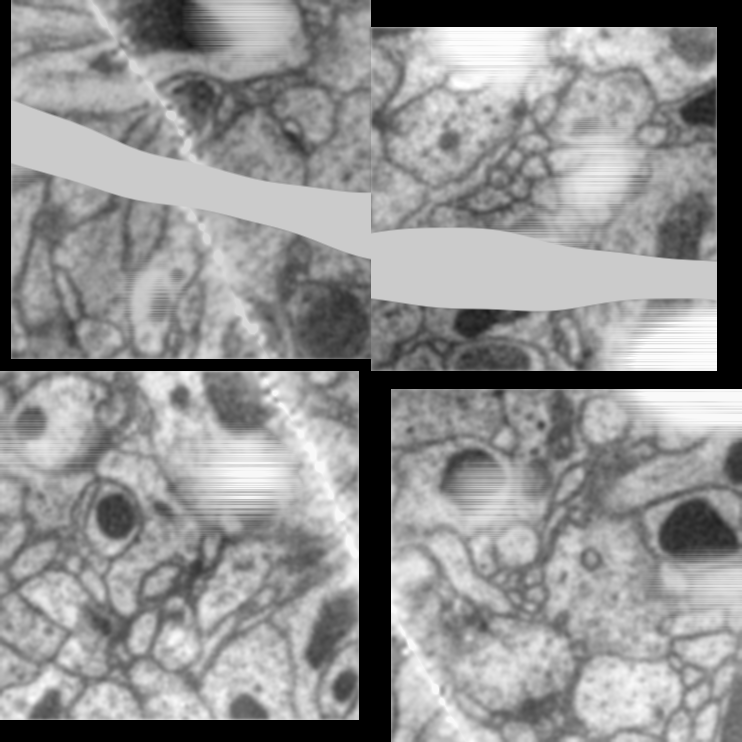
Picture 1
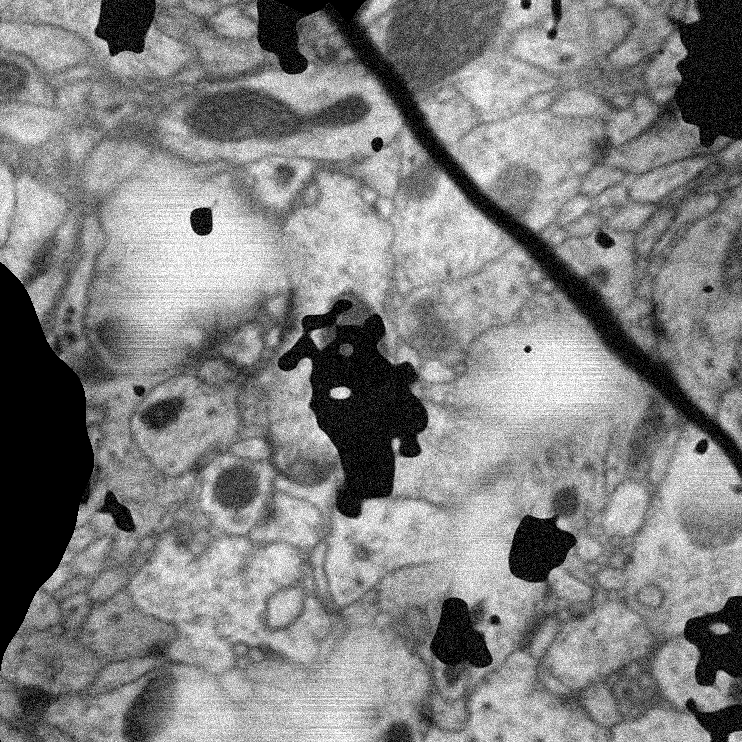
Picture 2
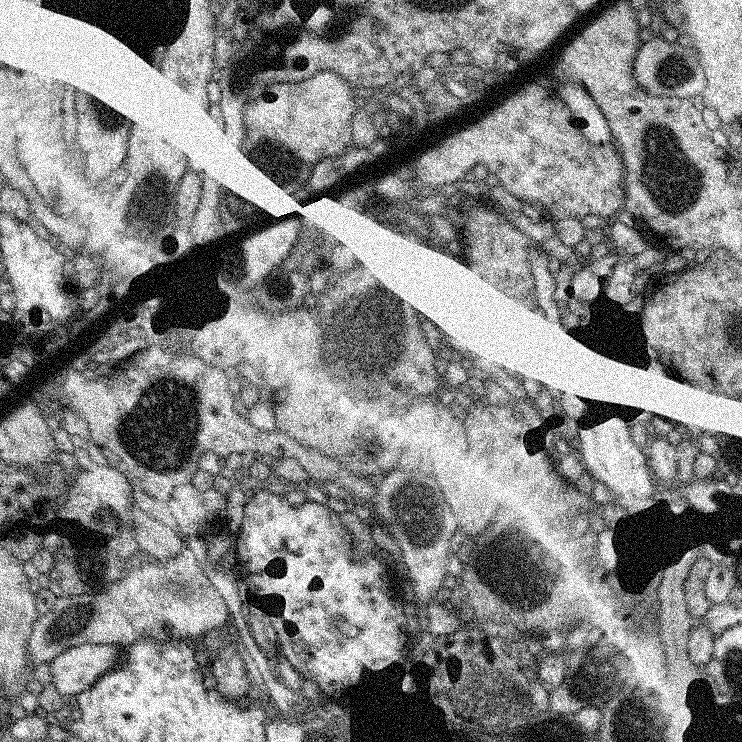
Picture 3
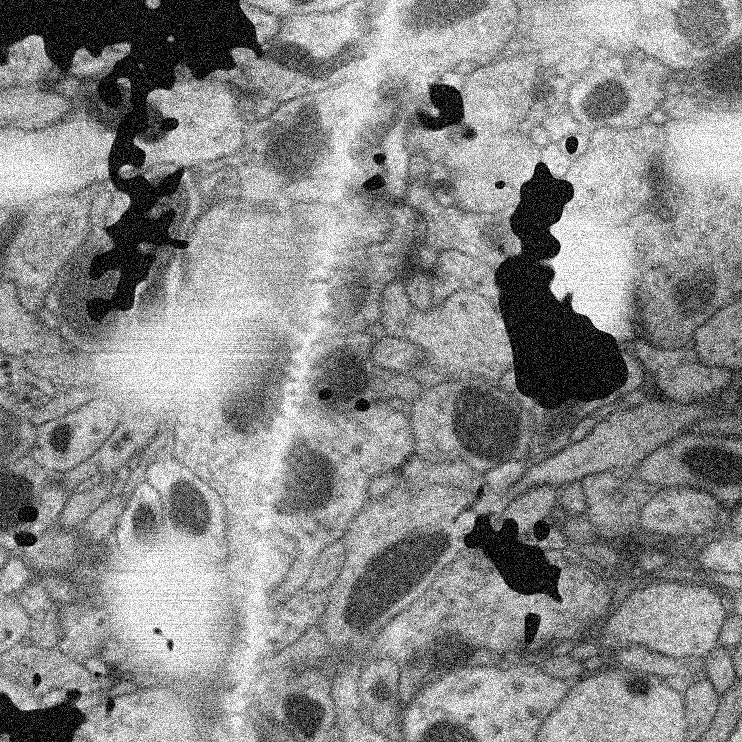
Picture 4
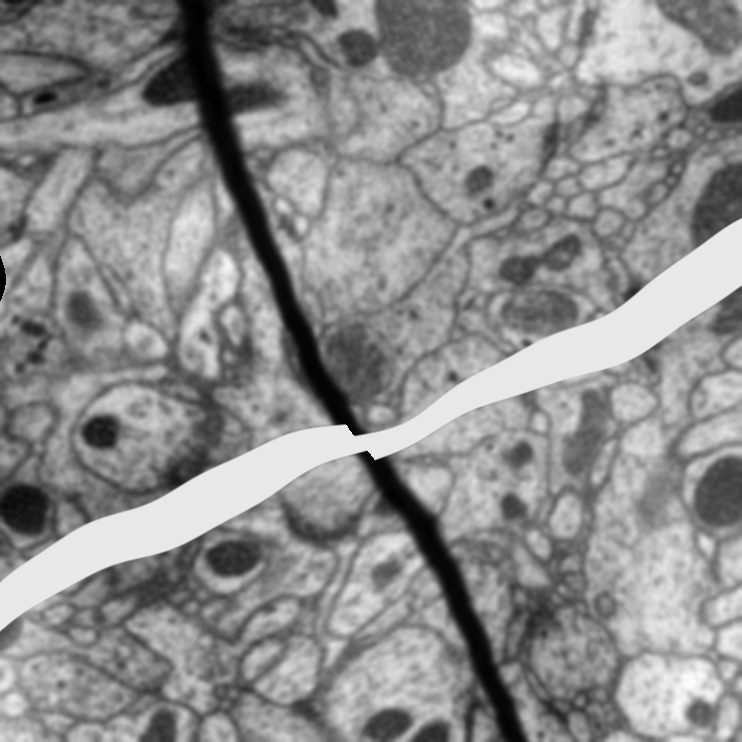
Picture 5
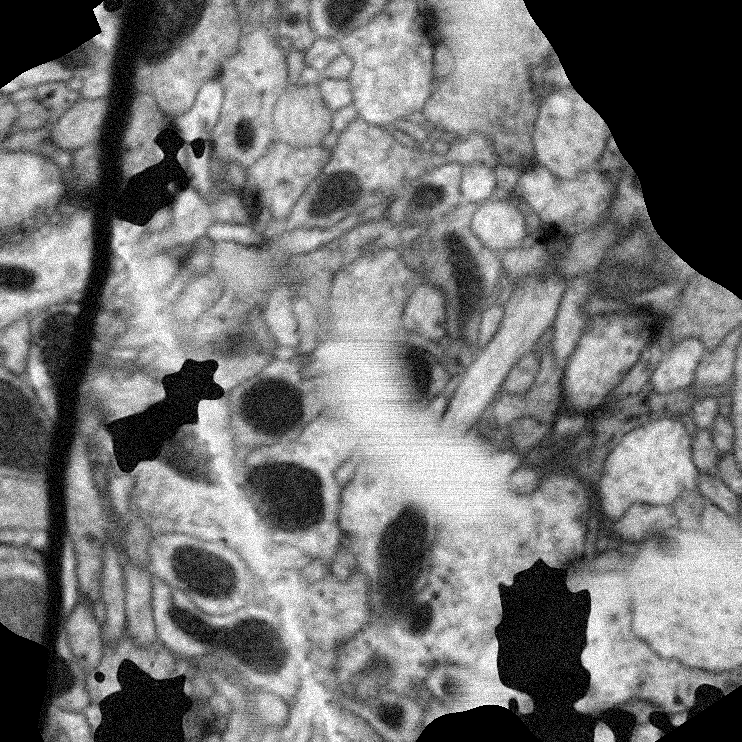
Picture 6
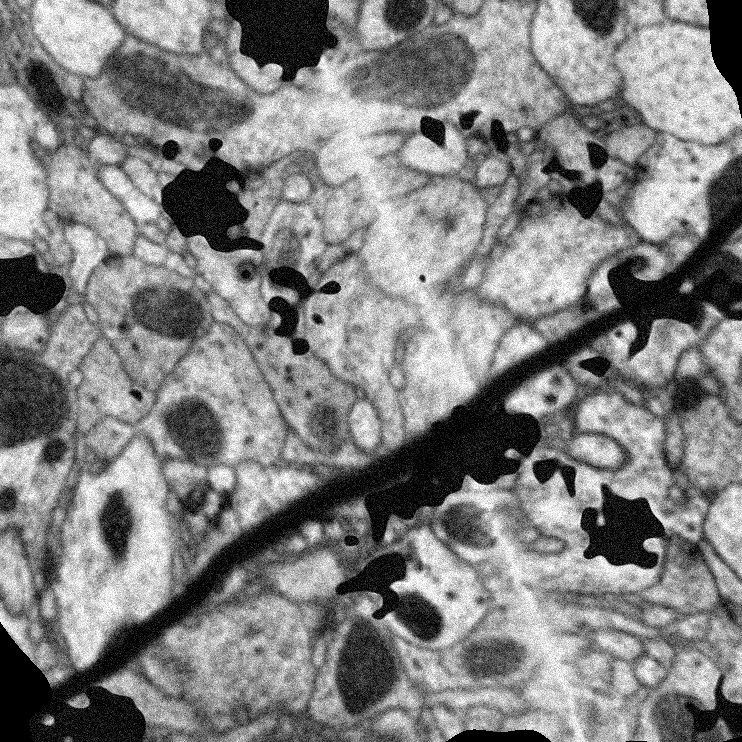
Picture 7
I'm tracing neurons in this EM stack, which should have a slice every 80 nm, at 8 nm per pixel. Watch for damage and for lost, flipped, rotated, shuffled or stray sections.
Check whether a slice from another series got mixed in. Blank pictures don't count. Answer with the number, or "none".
3

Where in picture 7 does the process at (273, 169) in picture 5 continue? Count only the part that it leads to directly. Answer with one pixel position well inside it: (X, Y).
(190, 480)

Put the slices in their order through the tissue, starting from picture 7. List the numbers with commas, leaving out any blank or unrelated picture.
7, 2, 5, 1, 4, 6

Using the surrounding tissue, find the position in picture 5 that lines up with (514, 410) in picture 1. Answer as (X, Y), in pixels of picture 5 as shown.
(549, 401)

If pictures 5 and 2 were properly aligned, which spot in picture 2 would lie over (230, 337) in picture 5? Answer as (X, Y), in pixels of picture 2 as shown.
(278, 320)

